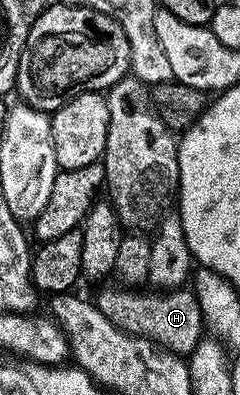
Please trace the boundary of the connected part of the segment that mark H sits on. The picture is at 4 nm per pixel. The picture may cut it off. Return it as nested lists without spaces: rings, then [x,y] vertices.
[[[114,284],[110,290],[102,292],[95,298],[95,305],[107,320],[117,329],[125,331],[132,338],[145,338],[169,350],[173,354],[190,356],[193,354],[206,335],[205,318],[200,310],[200,304],[192,289],[182,288],[164,292],[148,292],[143,294],[140,289],[122,288]]]

